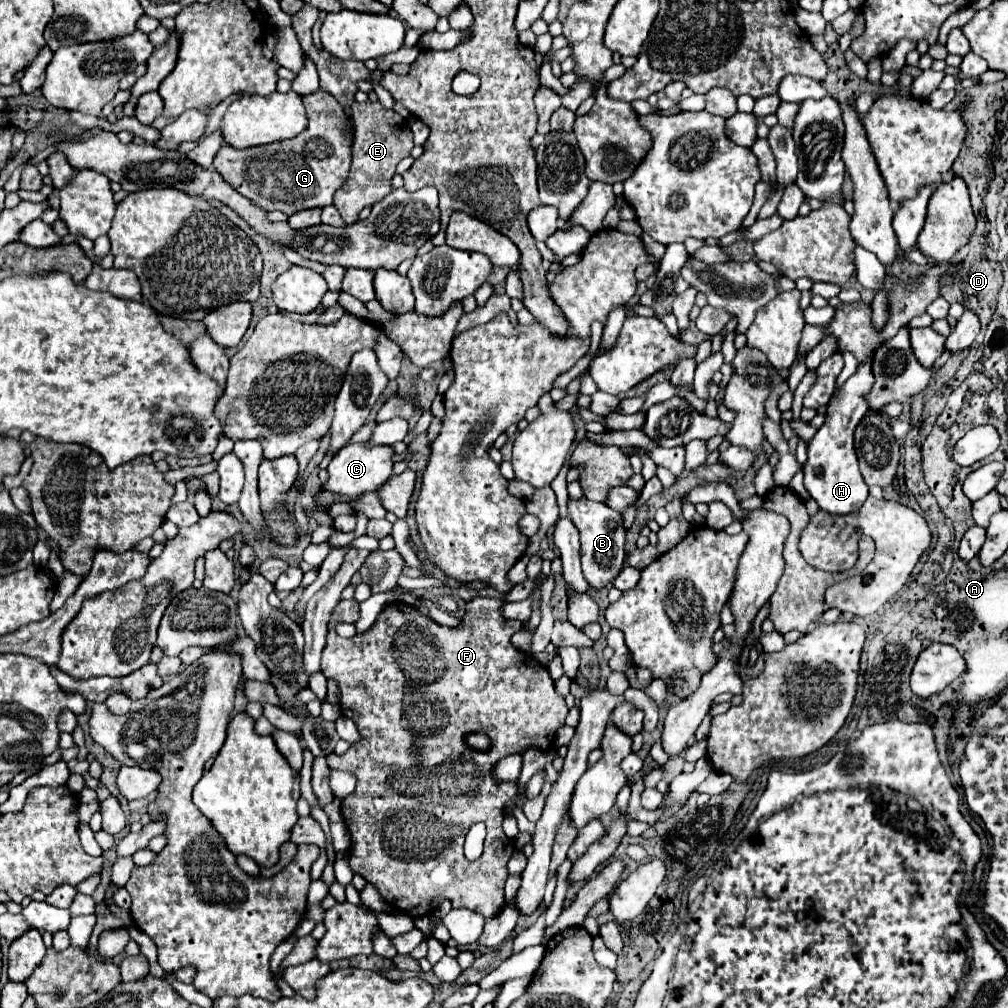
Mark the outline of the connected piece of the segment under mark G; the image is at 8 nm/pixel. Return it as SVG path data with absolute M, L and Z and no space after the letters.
M324 90L304 96L304 104L310 124L296 138L268 146L252 146L252 150L222 146L214 158L214 168L222 178L264 210L282 210L292 216L298 210L328 206L332 204L332 194L348 178L354 136L348 128L348 114L340 102Z

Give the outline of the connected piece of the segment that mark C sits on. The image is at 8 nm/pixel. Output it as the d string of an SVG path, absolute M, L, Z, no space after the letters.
M358 442L358 444L348 444L344 446L328 464L328 482L322 486L322 490L332 490L338 494L346 494L352 500L358 498L360 494L368 490L378 490L392 474L392 464L394 464L394 450L392 446L370 446L368 442Z

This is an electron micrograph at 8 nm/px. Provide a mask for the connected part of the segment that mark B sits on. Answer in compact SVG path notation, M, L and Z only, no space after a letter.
M582 496L580 500L574 498L568 500L568 518L580 530L580 542L582 542L580 556L582 556L584 578L590 582L590 586L602 588L612 578L616 578L616 574L622 570L622 562L626 556L624 552L626 528L624 528L622 514L618 510L612 510L604 502L592 502Z

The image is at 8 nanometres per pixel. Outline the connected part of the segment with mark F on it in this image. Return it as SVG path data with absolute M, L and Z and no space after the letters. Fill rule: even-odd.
M361 583L355 588L355 600L340 602L328 624L322 672L308 682L310 690L324 702L326 678L338 680L342 688L340 708L344 716L354 720L360 732L360 740L348 752L342 756L326 756L332 770L352 772L358 778L356 790L342 802L342 816L352 834L352 848L348 850L350 868L372 882L390 906L412 918L430 916L444 900L450 900L454 908L468 908L484 918L492 918L504 906L506 864L514 852L514 842L506 838L502 820L506 802L518 792L518 786L502 786L496 782L494 766L504 756L524 752L528 746L550 750L556 730L564 724L568 706L556 694L548 670L532 660L530 654L512 648L510 638L522 622L502 618L502 600L472 598L466 602L466 616L454 628L426 618L416 606L394 602L378 614L366 632L354 638L340 638L336 624L356 622L360 618L358 602L370 596L371 588ZM478 730L492 736L492 748L486 752L472 750L464 742L468 732ZM474 822L484 822L488 836L482 856L468 860L464 856L464 836Z

